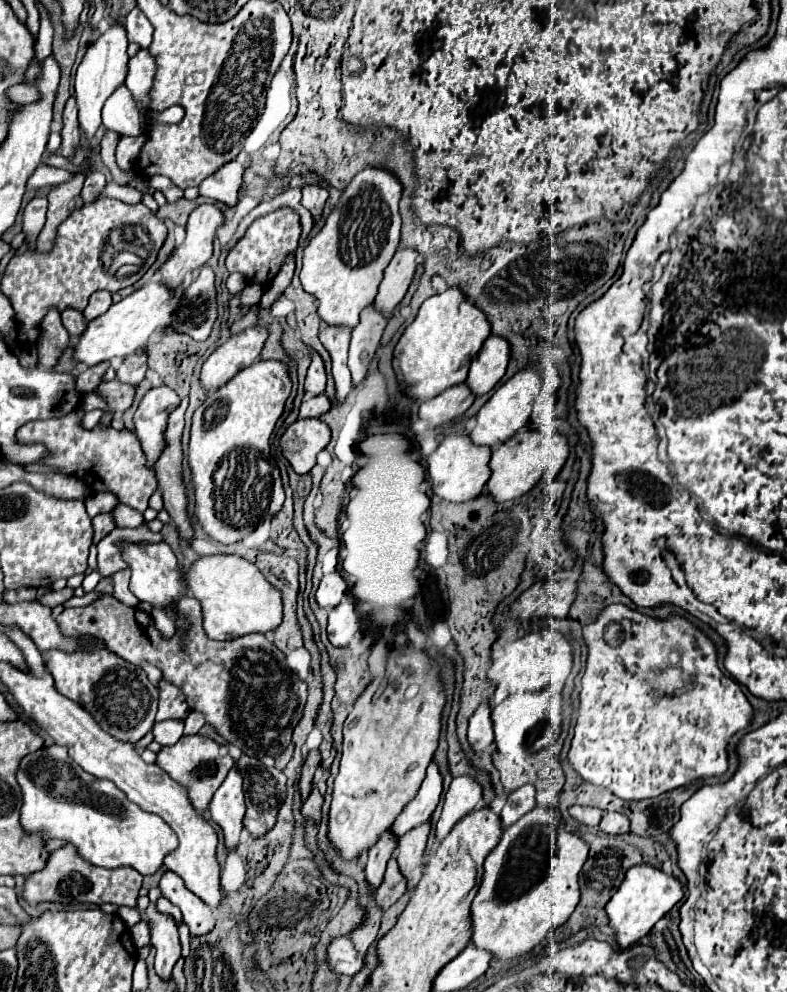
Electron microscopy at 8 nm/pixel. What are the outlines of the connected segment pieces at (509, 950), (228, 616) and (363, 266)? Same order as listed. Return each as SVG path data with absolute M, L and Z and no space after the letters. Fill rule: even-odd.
M535 806L529 814L519 818L513 826L505 828L499 844L485 858L483 884L473 900L473 936L471 944L489 950L497 958L517 958L545 940L557 926L565 924L579 902L579 872L587 860L589 846L573 830L567 830L565 820L557 818L555 810Z
M203 556L185 572L189 592L203 606L203 628L213 640L229 640L245 634L275 630L283 618L281 592L263 578L261 570L239 556ZM229 636L229 638L227 638Z
M377 166L363 168L347 184L345 192L339 198L339 204L331 210L323 228L309 240L309 244L303 250L303 268L299 278L303 290L315 296L317 300L317 314L323 320L319 330L319 340L327 348L333 360L337 400L343 400L353 388L351 372L347 366L351 328L357 324L359 312L375 300L379 282L383 278L383 270L393 258L399 244L401 192L403 186L391 170Z

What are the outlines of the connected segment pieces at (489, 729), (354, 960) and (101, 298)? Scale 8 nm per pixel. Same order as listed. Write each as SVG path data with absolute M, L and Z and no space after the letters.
M485 700L473 716L469 718L469 742L471 748L481 752L493 744L493 722L491 722L491 704Z
M337 938L329 946L329 962L331 968L341 976L355 976L365 966L365 960L359 958L349 938Z
M105 290L95 292L95 294L89 298L89 306L83 310L83 316L85 316L87 322L91 322L91 320L95 320L97 316L105 314L105 312L109 310L109 306L111 306L111 294L105 292Z

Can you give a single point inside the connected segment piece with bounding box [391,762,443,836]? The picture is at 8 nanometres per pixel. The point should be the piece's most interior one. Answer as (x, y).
(420, 809)

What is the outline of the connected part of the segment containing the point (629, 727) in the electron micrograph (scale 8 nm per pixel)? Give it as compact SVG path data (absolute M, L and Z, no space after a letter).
M613 604L601 612L597 622L583 626L583 636L589 656L569 762L585 782L603 786L623 800L643 800L727 770L725 738L751 724L753 708L739 684L721 674L717 650L701 630L681 616L659 622L623 604Z

